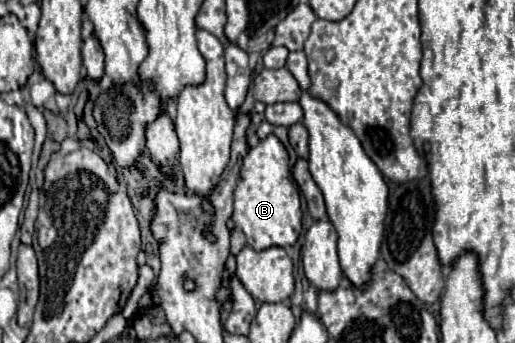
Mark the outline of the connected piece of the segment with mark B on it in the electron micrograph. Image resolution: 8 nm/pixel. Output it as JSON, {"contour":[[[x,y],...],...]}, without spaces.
{"contour":[[[268,134],[264,140],[260,140],[258,146],[250,148],[244,158],[238,176],[238,186],[234,192],[232,222],[244,232],[246,244],[254,250],[264,250],[270,246],[290,246],[300,236],[300,192],[292,182],[288,152],[274,134]]]}

